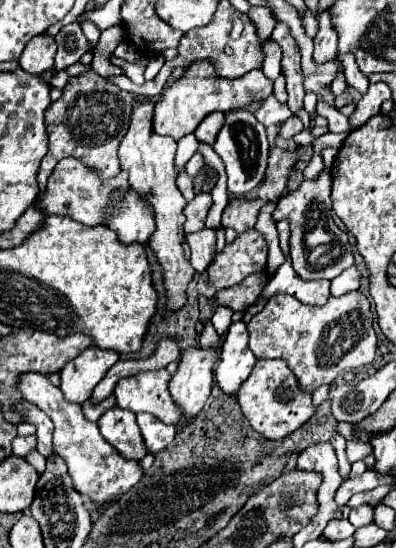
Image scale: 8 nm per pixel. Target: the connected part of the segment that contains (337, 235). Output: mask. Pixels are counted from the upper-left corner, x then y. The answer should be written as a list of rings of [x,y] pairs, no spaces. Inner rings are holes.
[[[324,168],[316,180],[304,180],[300,190],[286,194],[272,212],[274,222],[280,221],[280,216],[288,218],[292,238],[300,238],[300,254],[294,254],[292,266],[302,280],[334,280],[354,264],[354,254],[348,234],[342,232],[332,218],[330,188],[332,188],[330,170]],[[326,244],[328,244],[328,254],[324,254]]]

